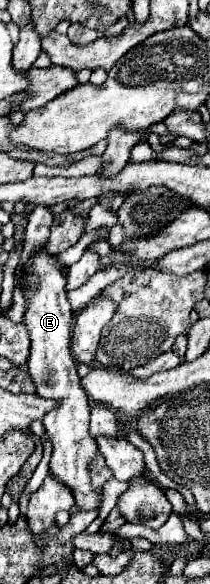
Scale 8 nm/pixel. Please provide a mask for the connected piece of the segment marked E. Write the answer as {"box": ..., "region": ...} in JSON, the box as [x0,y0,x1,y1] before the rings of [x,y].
{"box":[20,247,102,511],"region":[[[44,247],[38,249],[22,267],[20,289],[26,297],[24,325],[30,333],[30,355],[28,355],[28,373],[36,385],[36,393],[46,399],[58,399],[60,407],[50,411],[44,417],[46,435],[52,441],[52,459],[50,459],[50,475],[64,485],[68,485],[74,493],[76,505],[84,511],[102,507],[102,493],[94,495],[90,487],[90,457],[98,451],[94,437],[88,433],[90,405],[88,395],[80,385],[80,377],[76,373],[76,361],[70,355],[70,327],[72,327],[72,307],[66,299],[66,275],[64,265],[58,263],[54,255],[50,255]]]}

